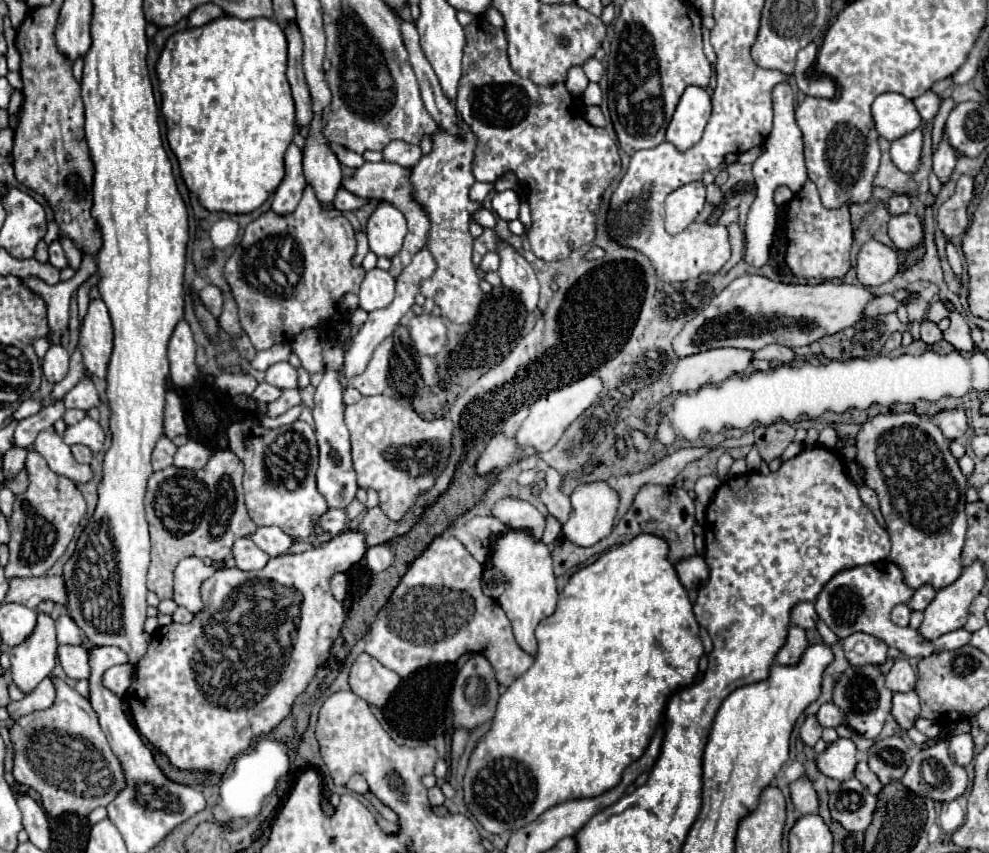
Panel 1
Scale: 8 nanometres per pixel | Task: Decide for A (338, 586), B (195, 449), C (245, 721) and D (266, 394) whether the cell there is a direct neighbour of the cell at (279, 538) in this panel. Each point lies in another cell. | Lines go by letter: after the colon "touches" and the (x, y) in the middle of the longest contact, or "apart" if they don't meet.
A: apart
B: apart
C: touches (280, 555)
D: apart

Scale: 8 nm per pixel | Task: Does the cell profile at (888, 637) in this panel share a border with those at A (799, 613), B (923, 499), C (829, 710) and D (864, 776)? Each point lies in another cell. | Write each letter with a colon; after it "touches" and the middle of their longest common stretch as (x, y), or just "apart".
A: touches (816, 611)
B: touches (901, 572)
C: apart
D: apart

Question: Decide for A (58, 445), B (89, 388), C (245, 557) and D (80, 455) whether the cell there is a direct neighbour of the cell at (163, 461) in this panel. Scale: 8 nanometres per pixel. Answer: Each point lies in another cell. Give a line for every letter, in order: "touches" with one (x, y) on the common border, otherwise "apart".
A: apart
B: apart
C: apart
D: apart

